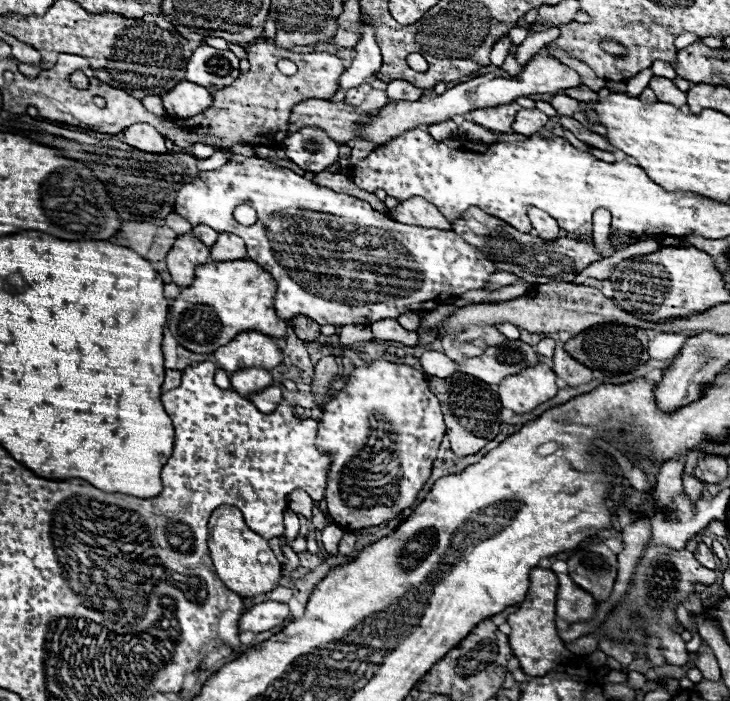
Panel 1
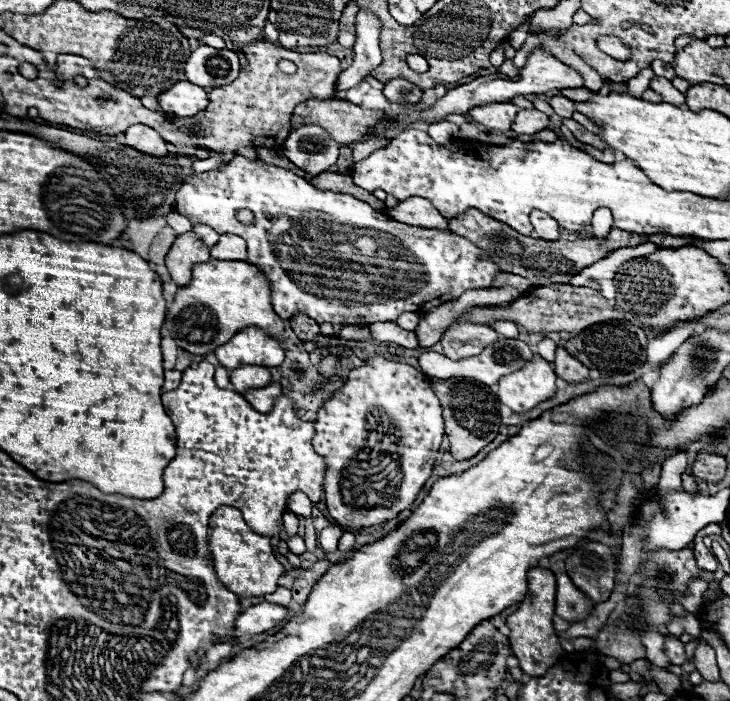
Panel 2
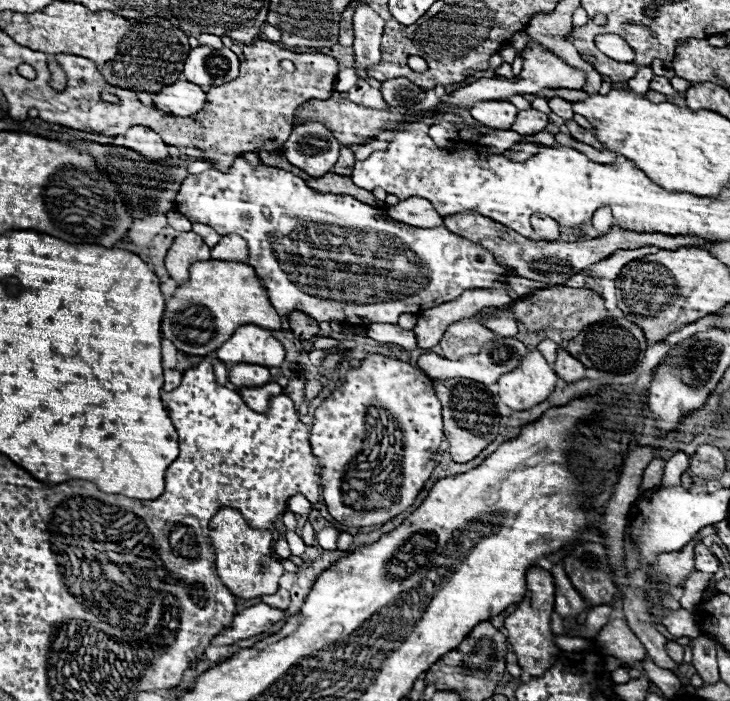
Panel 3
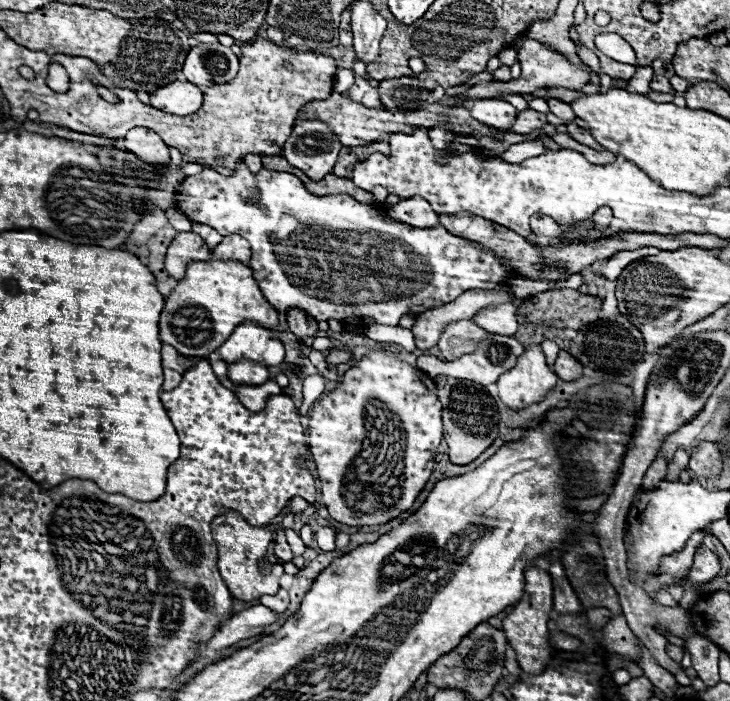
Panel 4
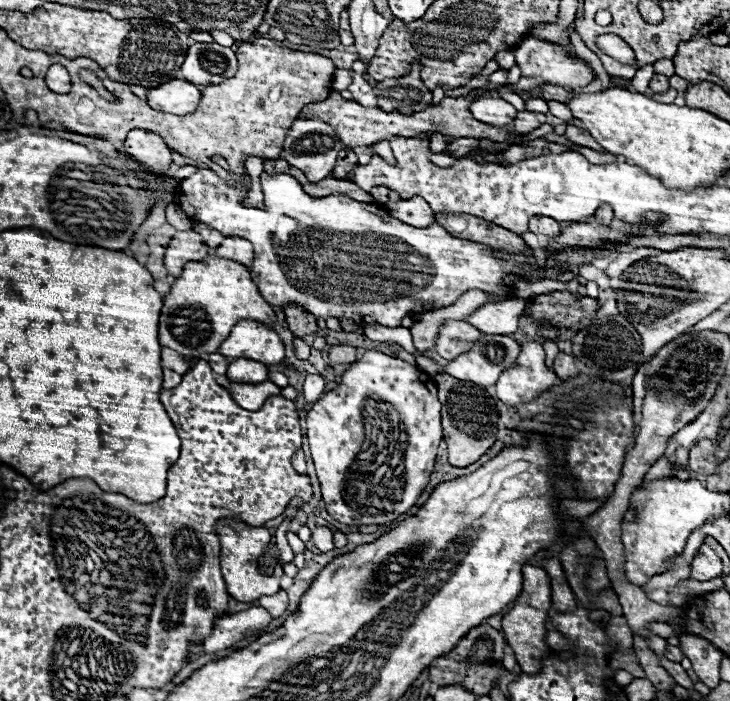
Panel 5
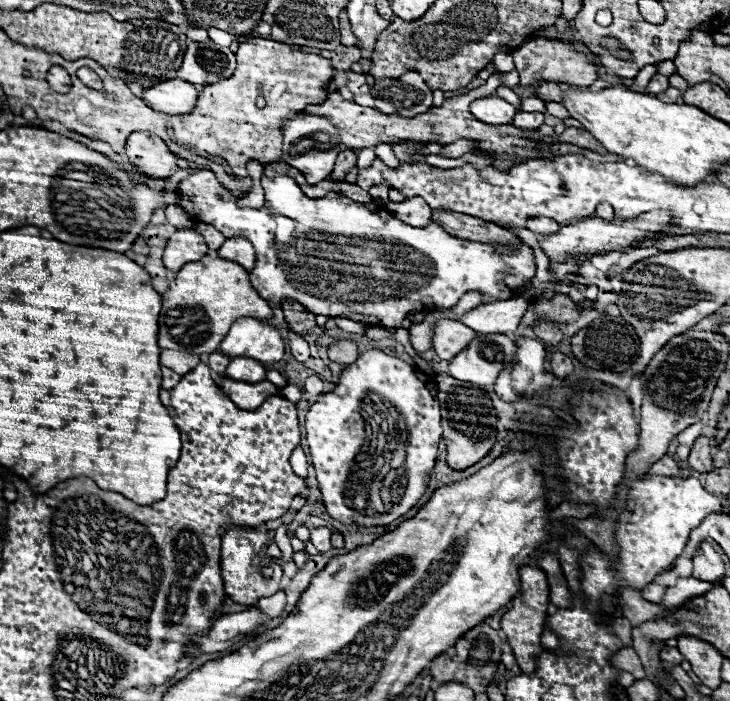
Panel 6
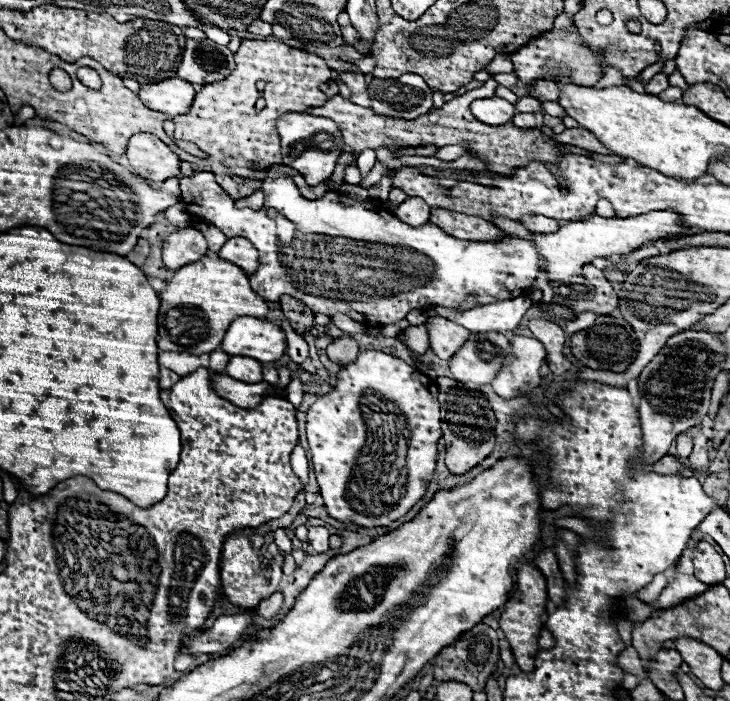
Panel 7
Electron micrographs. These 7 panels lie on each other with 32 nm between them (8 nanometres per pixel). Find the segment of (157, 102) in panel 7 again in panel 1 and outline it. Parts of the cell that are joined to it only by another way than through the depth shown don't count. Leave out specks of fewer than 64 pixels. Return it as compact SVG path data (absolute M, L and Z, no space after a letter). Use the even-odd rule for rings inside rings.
M178 82L170 92L162 94L162 106L170 116L190 118L204 112L212 104L212 96L204 86L192 82Z

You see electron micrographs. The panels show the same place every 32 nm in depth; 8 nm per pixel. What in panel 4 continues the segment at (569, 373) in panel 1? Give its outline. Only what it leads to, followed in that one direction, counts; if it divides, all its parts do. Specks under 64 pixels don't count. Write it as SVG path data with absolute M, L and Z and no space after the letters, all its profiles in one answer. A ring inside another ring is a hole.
M560 350L558 358L554 362L554 372L558 374L558 378L570 382L570 380L576 380L582 376L582 366L568 352Z

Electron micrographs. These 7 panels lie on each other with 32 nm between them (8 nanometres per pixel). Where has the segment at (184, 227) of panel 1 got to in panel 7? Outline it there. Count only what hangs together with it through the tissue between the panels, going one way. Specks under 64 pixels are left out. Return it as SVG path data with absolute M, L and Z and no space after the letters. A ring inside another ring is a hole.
M182 204L170 206L164 214L166 214L166 218L168 218L172 224L176 224L178 228L182 228L182 226L190 226L190 222L188 222L188 214L186 214L186 210L184 210Z

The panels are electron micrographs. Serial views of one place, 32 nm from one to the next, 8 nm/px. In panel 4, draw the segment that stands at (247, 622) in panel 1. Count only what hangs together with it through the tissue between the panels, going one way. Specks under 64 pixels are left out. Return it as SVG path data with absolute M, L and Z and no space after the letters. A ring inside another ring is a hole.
M262 604L252 606L248 610L242 610L242 612L234 614L232 618L228 618L224 624L220 624L220 628L214 632L212 640L208 640L206 648L222 650L222 648L228 648L228 646L236 644L238 640L246 640L250 636L258 636L276 618L278 618L278 614L270 612Z

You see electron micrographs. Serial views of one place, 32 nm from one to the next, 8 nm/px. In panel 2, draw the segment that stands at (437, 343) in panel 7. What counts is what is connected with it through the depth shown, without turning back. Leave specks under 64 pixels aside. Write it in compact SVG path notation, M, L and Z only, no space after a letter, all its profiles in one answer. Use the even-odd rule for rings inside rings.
M454 324L444 332L440 344L444 348L444 356L460 360L480 354L484 346L494 340L498 340L498 334L484 324Z

